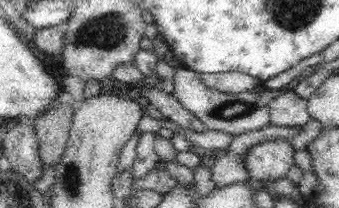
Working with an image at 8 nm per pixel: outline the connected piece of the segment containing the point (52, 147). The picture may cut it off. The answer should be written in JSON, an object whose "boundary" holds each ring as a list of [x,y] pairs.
{"boundary":[[[61,97],[53,109],[49,109],[37,121],[32,121],[31,126],[38,139],[37,157],[42,169],[55,167],[61,161],[75,106],[67,97]]]}

